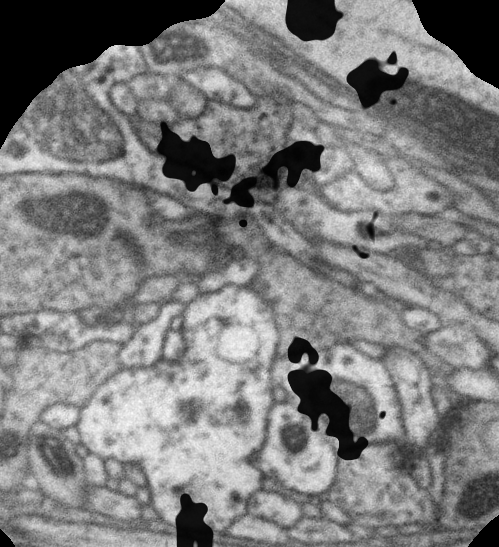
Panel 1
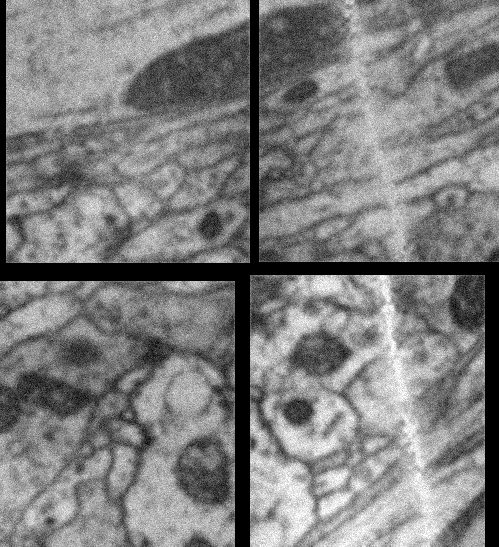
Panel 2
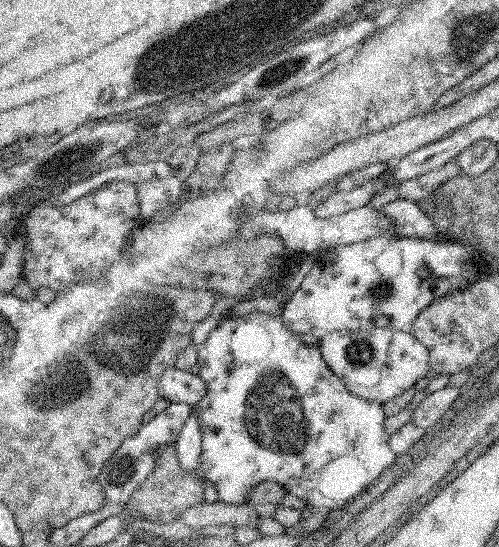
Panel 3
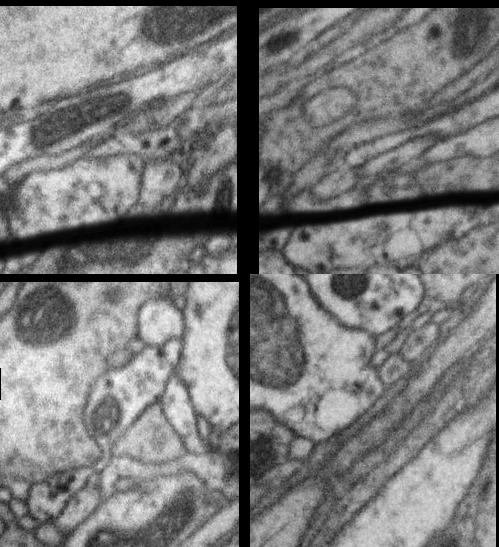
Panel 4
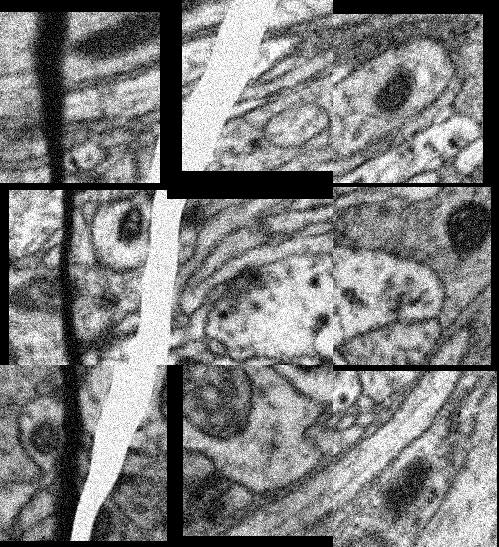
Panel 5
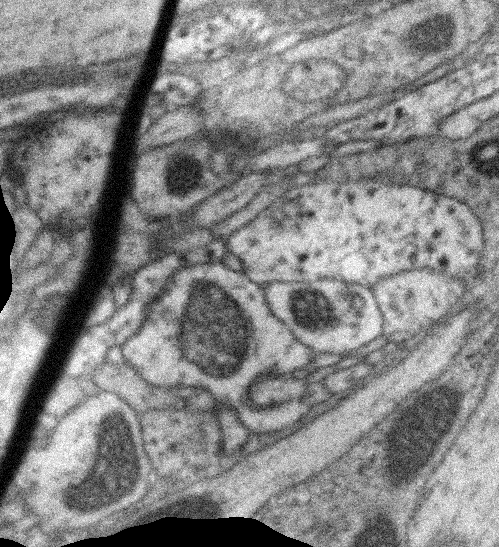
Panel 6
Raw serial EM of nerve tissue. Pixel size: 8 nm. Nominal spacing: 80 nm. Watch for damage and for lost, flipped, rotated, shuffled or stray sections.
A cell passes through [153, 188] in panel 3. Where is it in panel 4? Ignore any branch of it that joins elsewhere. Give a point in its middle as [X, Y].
[161, 178]

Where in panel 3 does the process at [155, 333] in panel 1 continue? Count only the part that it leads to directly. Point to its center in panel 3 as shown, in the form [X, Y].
[189, 444]

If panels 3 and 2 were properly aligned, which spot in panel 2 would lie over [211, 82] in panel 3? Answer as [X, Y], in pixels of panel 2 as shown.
[211, 105]

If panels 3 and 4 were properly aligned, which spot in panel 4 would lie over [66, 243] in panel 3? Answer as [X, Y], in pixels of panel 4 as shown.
[64, 212]

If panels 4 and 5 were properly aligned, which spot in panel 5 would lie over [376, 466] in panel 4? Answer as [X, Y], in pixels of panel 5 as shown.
[313, 528]

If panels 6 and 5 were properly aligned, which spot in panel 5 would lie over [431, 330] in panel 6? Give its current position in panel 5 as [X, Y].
[402, 393]

